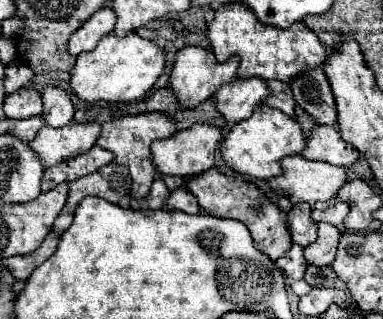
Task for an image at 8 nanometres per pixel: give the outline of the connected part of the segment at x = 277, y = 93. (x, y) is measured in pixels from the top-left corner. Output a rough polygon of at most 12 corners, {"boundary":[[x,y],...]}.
{"boundary":[[267,81],[269,107],[295,117],[297,101],[289,83]]}

